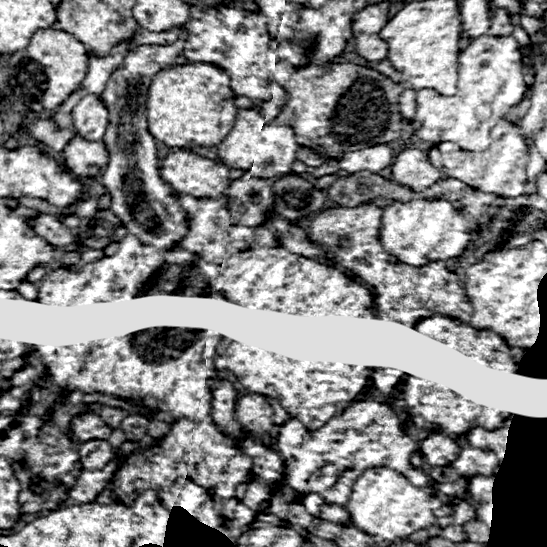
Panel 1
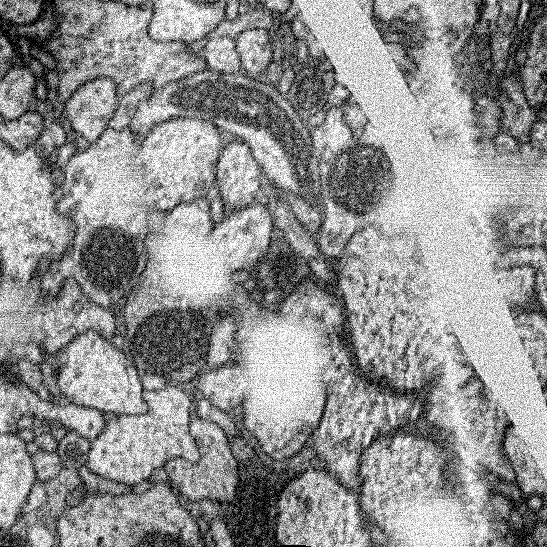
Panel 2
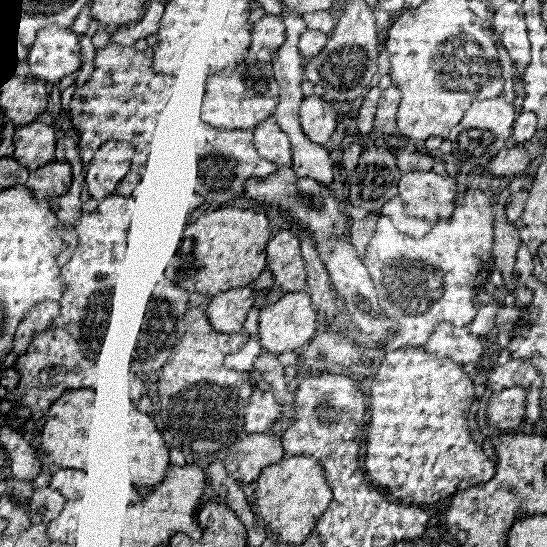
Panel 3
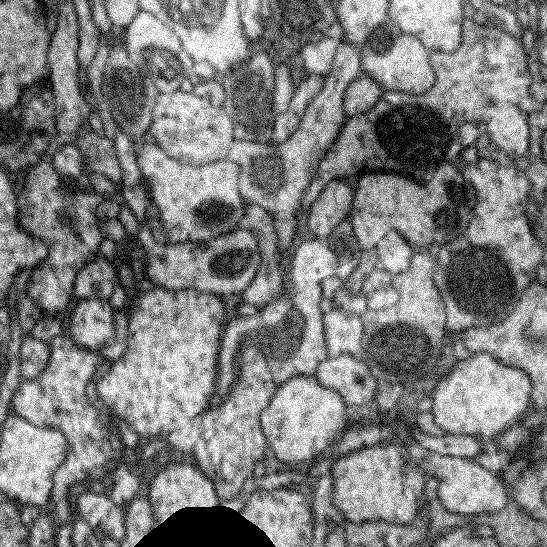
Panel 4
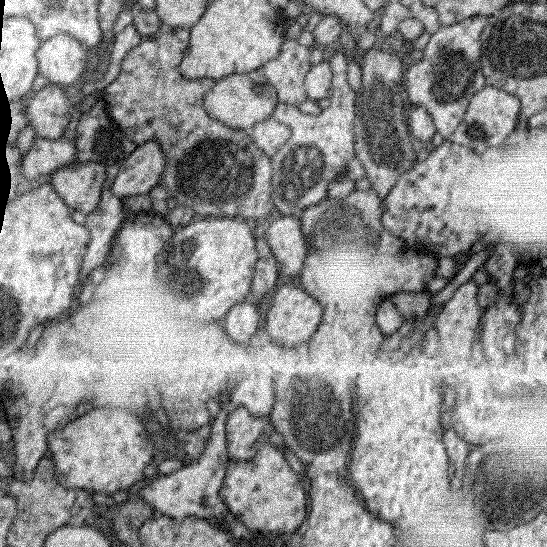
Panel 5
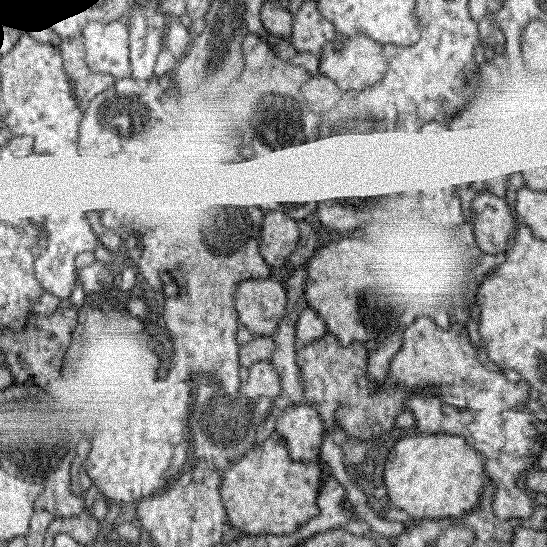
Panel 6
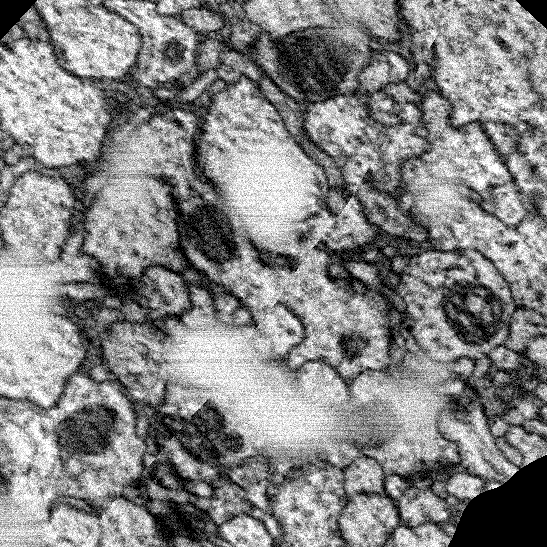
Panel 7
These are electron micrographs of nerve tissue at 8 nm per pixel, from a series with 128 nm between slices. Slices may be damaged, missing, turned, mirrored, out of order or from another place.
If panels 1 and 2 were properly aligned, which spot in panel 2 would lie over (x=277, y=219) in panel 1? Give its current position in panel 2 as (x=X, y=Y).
(x=311, y=268)

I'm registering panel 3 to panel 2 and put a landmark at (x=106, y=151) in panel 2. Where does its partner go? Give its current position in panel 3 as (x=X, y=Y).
(x=115, y=216)

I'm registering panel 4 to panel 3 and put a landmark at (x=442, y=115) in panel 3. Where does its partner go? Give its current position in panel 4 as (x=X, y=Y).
(x=199, y=47)

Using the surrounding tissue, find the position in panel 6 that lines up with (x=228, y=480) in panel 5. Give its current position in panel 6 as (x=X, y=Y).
(x=307, y=494)

